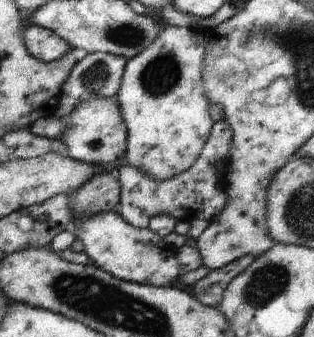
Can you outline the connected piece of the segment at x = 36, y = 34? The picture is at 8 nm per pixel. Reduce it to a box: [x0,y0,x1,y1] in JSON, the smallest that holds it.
[20,25,71,63]

